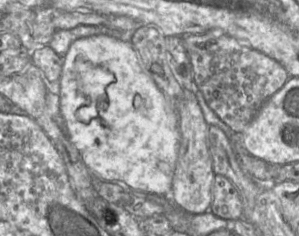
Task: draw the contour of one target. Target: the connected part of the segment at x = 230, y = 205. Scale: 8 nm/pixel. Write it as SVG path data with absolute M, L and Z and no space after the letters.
M215 175L213 179L209 211L225 220L236 220L243 216L238 190L229 179L222 175Z

